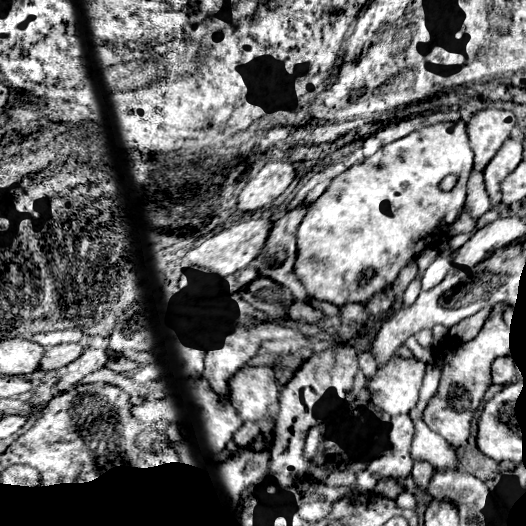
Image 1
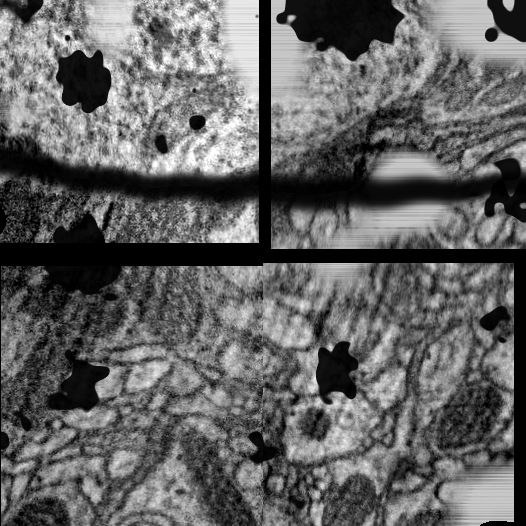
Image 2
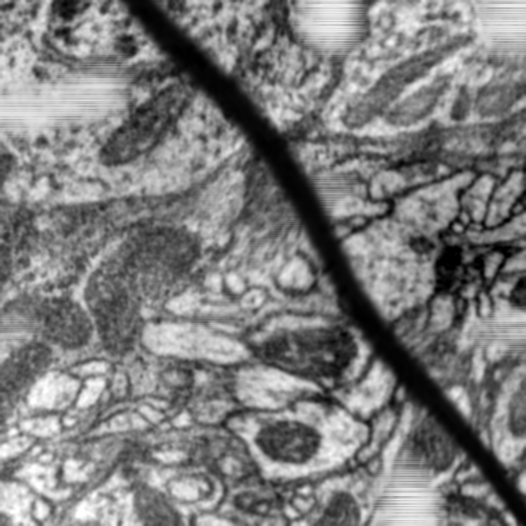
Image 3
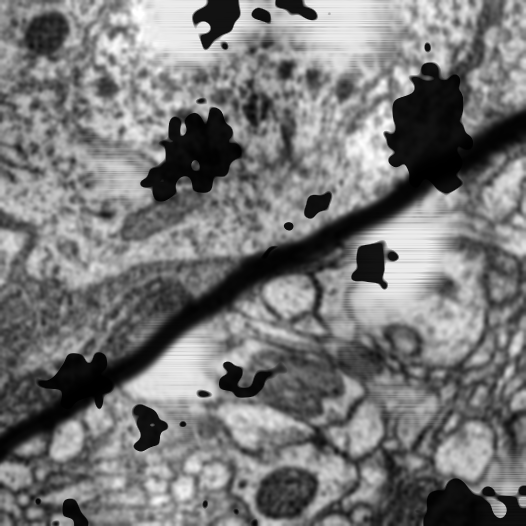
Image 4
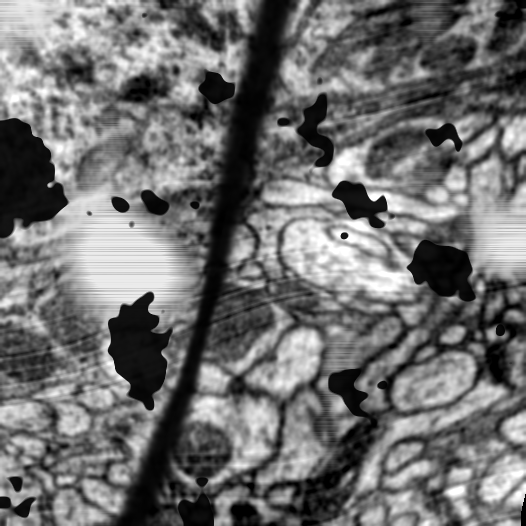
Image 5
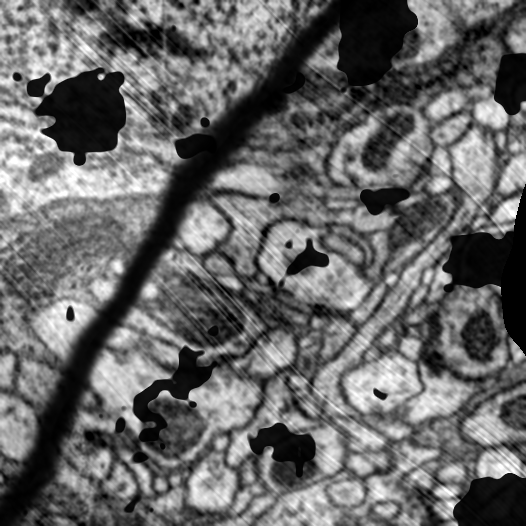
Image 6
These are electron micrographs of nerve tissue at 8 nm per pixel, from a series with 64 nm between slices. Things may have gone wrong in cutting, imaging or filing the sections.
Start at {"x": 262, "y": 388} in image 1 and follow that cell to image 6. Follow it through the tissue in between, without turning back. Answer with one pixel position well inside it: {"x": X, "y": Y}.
{"x": 276, "y": 350}

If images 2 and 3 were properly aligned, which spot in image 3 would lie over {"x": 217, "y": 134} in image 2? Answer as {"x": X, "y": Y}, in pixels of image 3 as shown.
{"x": 210, "y": 118}

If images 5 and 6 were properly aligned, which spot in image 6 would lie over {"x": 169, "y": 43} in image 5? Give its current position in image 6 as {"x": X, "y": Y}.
{"x": 92, "y": 55}

